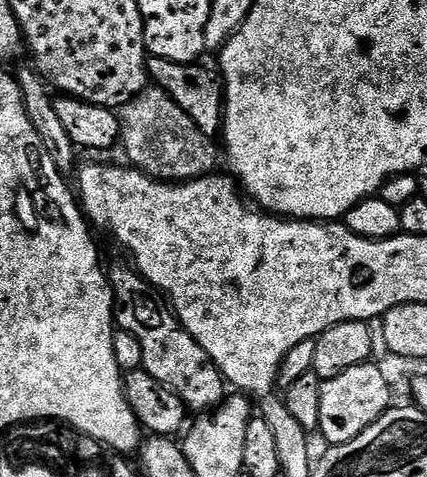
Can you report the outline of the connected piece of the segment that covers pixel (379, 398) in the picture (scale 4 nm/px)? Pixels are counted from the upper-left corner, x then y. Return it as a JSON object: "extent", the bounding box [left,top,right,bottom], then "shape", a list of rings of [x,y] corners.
{"extent":[317,363,391,446],"shape":[[[374,363],[357,365],[336,379],[322,382],[320,387],[320,423],[317,432],[322,433],[327,446],[352,443],[360,431],[368,431],[376,419],[380,419],[391,408],[390,381],[374,366]]]}

